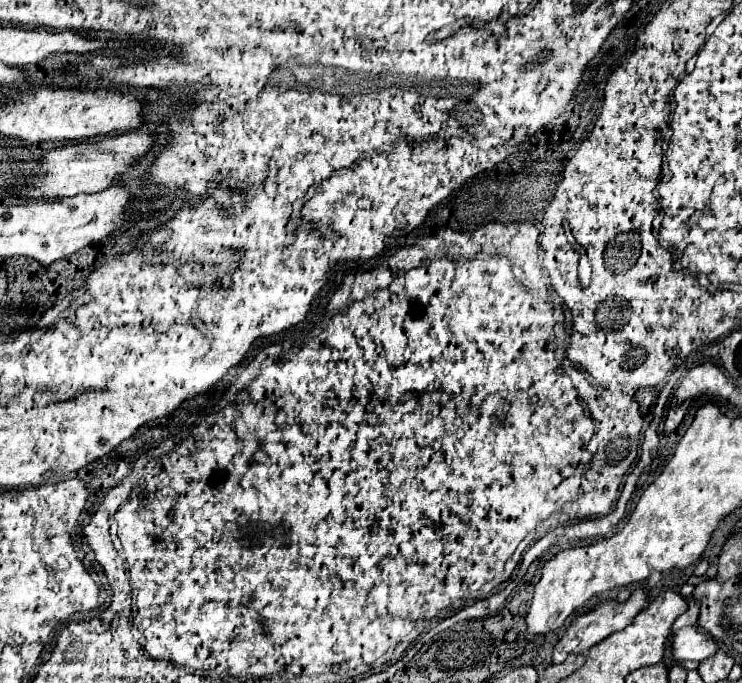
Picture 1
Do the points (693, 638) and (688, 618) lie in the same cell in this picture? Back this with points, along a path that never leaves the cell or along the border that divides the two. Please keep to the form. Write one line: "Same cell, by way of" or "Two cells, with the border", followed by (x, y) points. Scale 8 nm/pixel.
Two cells, with the border (672, 633), (677, 632), (679, 629), (682, 629), (686, 626), (697, 627)

